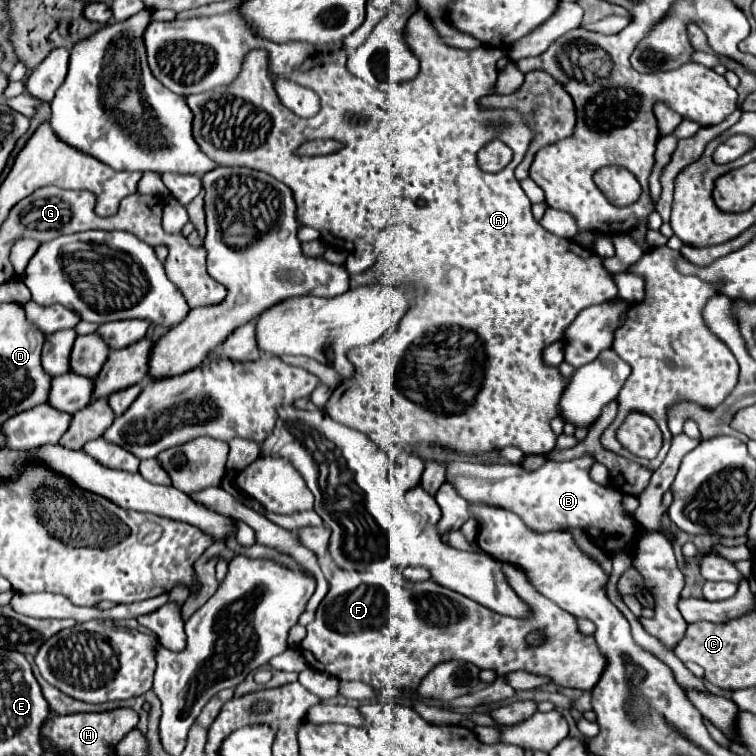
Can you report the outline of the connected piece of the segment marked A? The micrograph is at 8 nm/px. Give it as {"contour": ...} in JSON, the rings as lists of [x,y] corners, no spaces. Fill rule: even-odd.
{"contour":[[[417,8],[407,22],[407,44],[415,52],[415,56],[419,58],[421,70],[413,82],[403,82],[393,92],[387,92],[386,87],[385,90],[373,88],[367,82],[361,82],[361,78],[353,78],[353,74],[349,74],[349,70],[345,66],[347,56],[343,50],[329,52],[329,54],[327,52],[313,54],[313,58],[317,58],[317,60],[309,60],[309,64],[303,64],[303,70],[299,68],[295,74],[297,82],[301,86],[307,86],[309,90],[313,90],[321,100],[321,110],[313,118],[297,118],[287,106],[281,104],[281,100],[277,98],[277,94],[273,90],[271,76],[267,72],[267,52],[265,50],[253,50],[247,54],[247,58],[243,62],[243,72],[239,74],[239,78],[233,84],[215,88],[211,92],[187,96],[187,104],[195,114],[193,136],[195,136],[197,144],[201,146],[201,150],[213,162],[217,162],[219,166],[247,166],[253,170],[261,170],[261,172],[271,174],[279,182],[291,186],[291,190],[295,194],[295,202],[297,202],[297,222],[301,226],[309,226],[309,228],[319,230],[321,240],[346,251],[348,253],[347,258],[351,254],[361,254],[361,252],[369,252],[373,256],[373,260],[371,260],[373,280],[369,284],[389,282],[393,286],[417,286],[421,290],[419,296],[413,298],[411,308],[405,312],[405,316],[401,318],[401,322],[397,324],[395,330],[385,332],[377,342],[371,342],[369,346],[357,346],[357,348],[349,350],[349,360],[357,368],[357,378],[351,382],[357,382],[355,392],[359,392],[359,394],[353,394],[353,400],[329,400],[325,404],[325,412],[335,422],[367,434],[367,438],[373,440],[375,446],[387,454],[391,496],[385,498],[385,508],[387,508],[385,528],[401,526],[401,528],[419,530],[423,526],[433,526],[433,524],[429,524],[425,516],[419,516],[419,512],[415,508],[409,508],[409,504],[405,500],[407,492],[399,490],[399,484],[395,480],[397,456],[403,452],[413,452],[415,446],[439,446],[439,448],[453,450],[457,454],[471,454],[471,456],[479,456],[479,454],[485,454],[491,450],[501,450],[505,446],[515,446],[523,454],[549,454],[555,448],[555,440],[557,440],[553,430],[551,430],[551,420],[559,414],[559,398],[561,398],[561,392],[565,390],[565,382],[563,382],[557,368],[543,364],[541,352],[545,346],[557,342],[557,338],[563,338],[563,330],[575,320],[575,316],[583,308],[587,308],[589,304],[599,304],[599,302],[607,302],[607,300],[615,298],[617,286],[611,280],[609,272],[601,266],[601,260],[589,258],[589,254],[594,253],[593,251],[572,239],[553,236],[543,226],[537,226],[537,222],[531,214],[531,202],[525,196],[523,188],[519,186],[519,182],[513,174],[515,166],[523,160],[523,154],[525,154],[527,144],[531,140],[531,134],[527,130],[527,123],[523,116],[510,109],[479,110],[479,106],[477,106],[477,100],[481,96],[491,94],[491,88],[493,88],[495,78],[497,78],[497,62],[501,58],[501,50],[497,50],[493,46],[479,46],[475,50],[461,50],[461,48],[447,46],[443,42],[443,38],[439,36],[437,28],[433,26],[431,18],[427,18],[427,14],[423,12],[423,8]],[[315,138],[333,138],[333,140],[343,142],[345,146],[343,146],[343,150],[327,154],[327,156],[317,156],[317,158],[315,156],[299,156],[297,148],[303,142],[315,140]],[[493,138],[499,138],[501,142],[505,142],[513,150],[513,160],[503,170],[496,174],[489,174],[477,166],[477,150],[481,150]]]}

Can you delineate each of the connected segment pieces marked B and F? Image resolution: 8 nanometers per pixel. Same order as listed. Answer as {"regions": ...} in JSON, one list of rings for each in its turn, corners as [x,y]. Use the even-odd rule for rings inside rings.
{"regions":[[[[589,456],[567,462],[545,462],[539,470],[527,472],[515,464],[479,464],[451,460],[445,462],[445,478],[457,488],[467,502],[487,502],[497,508],[511,510],[523,518],[523,522],[537,530],[563,530],[575,526],[585,530],[593,542],[613,554],[617,550],[631,550],[637,534],[637,522],[623,512],[621,492],[613,492],[589,478],[589,468],[595,460]]],[[[505,564],[503,570],[509,570],[509,586],[517,592],[517,596],[523,602],[529,602],[529,606],[533,606],[533,614],[529,614],[529,618],[509,618],[497,614],[477,604],[475,600],[469,600],[467,596],[461,596],[445,586],[435,584],[433,580],[413,584],[405,580],[395,566],[391,566],[385,574],[335,570],[329,578],[329,592],[319,604],[315,620],[309,624],[309,636],[305,636],[301,642],[301,648],[311,654],[303,656],[313,668],[321,666],[327,674],[335,678],[345,676],[339,680],[359,680],[377,690],[391,686],[415,690],[421,678],[425,678],[425,674],[433,670],[433,666],[449,660],[465,660],[479,666],[481,670],[493,670],[497,676],[505,676],[513,670],[525,670],[535,676],[549,678],[557,686],[591,690],[605,668],[605,658],[599,654],[593,636],[581,634],[577,618],[567,610],[561,610],[553,600],[539,594],[525,578],[523,570],[519,570],[513,564]],[[531,630],[547,630],[547,642],[535,648],[527,646],[525,634]]]]}

